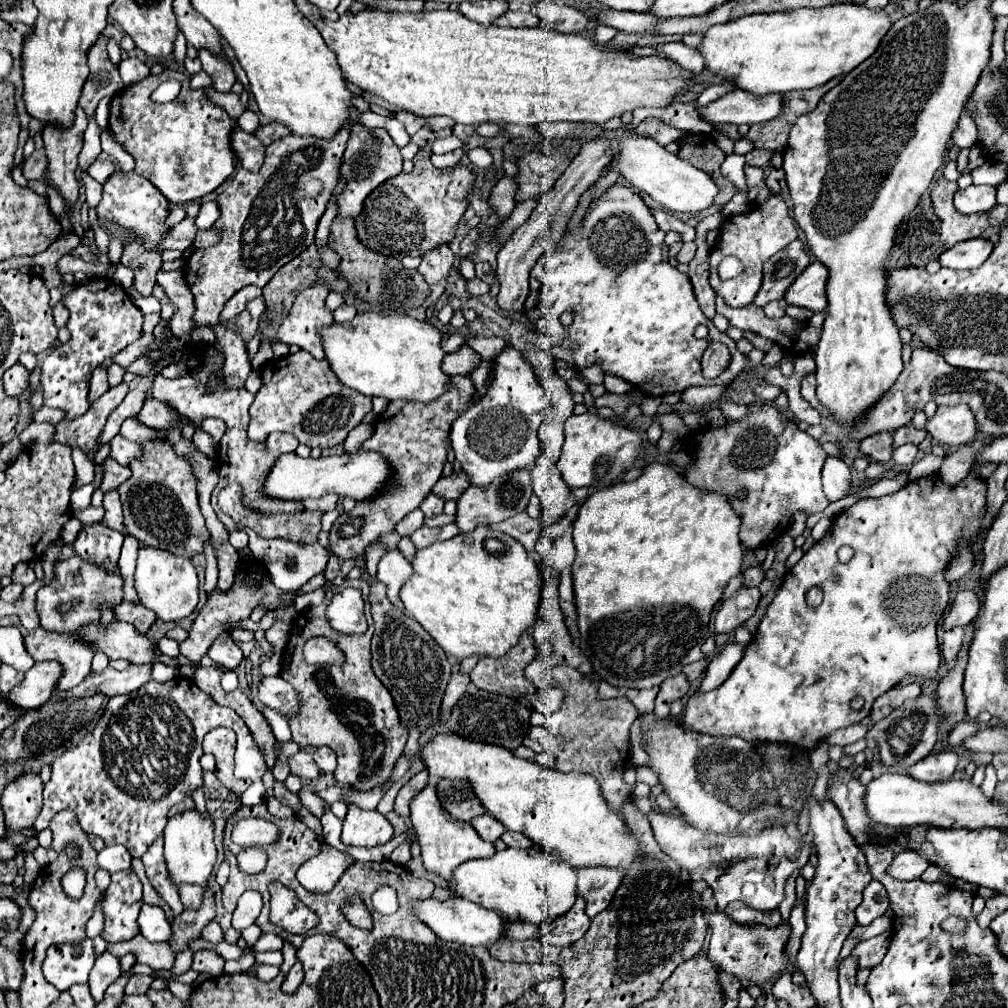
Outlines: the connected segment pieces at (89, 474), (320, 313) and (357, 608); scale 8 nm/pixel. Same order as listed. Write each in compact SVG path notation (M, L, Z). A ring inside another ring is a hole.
M79 448L72 449L72 460L75 466L75 481L73 483L72 491L80 486L89 484L94 480L94 463L90 461L86 454Z
M317 284L303 290L295 298L285 320L281 322L277 330L277 340L283 344L299 344L313 358L323 360L325 352L317 328L333 324L333 314L325 308L323 302L323 296L327 296L329 290L329 284Z
M345 588L331 598L331 604L325 610L329 626L337 634L361 634L367 630L367 620L363 616L363 598L355 588Z

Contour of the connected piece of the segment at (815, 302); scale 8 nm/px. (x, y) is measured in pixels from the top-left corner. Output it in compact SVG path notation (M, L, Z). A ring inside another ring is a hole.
M811 262L807 270L795 280L785 294L785 300L793 306L809 308L811 312L825 312L827 308L827 270L821 262Z

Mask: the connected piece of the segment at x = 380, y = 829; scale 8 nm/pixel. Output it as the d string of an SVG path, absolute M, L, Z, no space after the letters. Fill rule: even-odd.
M349 806L347 818L343 820L341 842L345 846L365 846L373 848L385 844L393 836L393 826L377 810L359 810Z

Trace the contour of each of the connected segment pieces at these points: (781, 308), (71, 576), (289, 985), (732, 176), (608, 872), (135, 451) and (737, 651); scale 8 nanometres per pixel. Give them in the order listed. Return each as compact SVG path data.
M773 300L773 302L769 302L767 306L765 306L765 314L769 316L769 318L781 318L781 316L785 316L785 308L787 308L787 302L785 300Z
M79 556L57 562L55 578L37 592L37 612L41 626L49 632L75 632L89 622L97 622L101 606L109 606L113 610L119 602L123 602L121 588L123 580L119 572L105 574L101 568L81 560Z
M297 961L285 977L283 990L285 990L285 992L293 992L293 990L297 990L303 981L303 978L303 967L301 963Z
M727 156L725 162L721 164L721 174L735 184L735 188L739 192L747 194L747 182L745 182L745 174L743 174L743 166L745 166L745 158L741 156Z
M581 868L577 870L577 894L587 902L587 914L593 918L605 910L619 888L625 870L613 868Z
M115 436L111 440L111 458L117 460L119 464L123 464L123 466L129 466L133 460L141 458L141 454L143 454L143 446L141 444L129 442L123 436Z
M731 642L717 656L713 656L713 660L711 660L711 664L709 664L707 672L705 672L705 678L703 678L701 686L699 686L699 690L701 692L709 692L709 690L715 690L717 686L721 686L723 680L729 678L733 668L743 658L743 652L745 652L745 644Z

